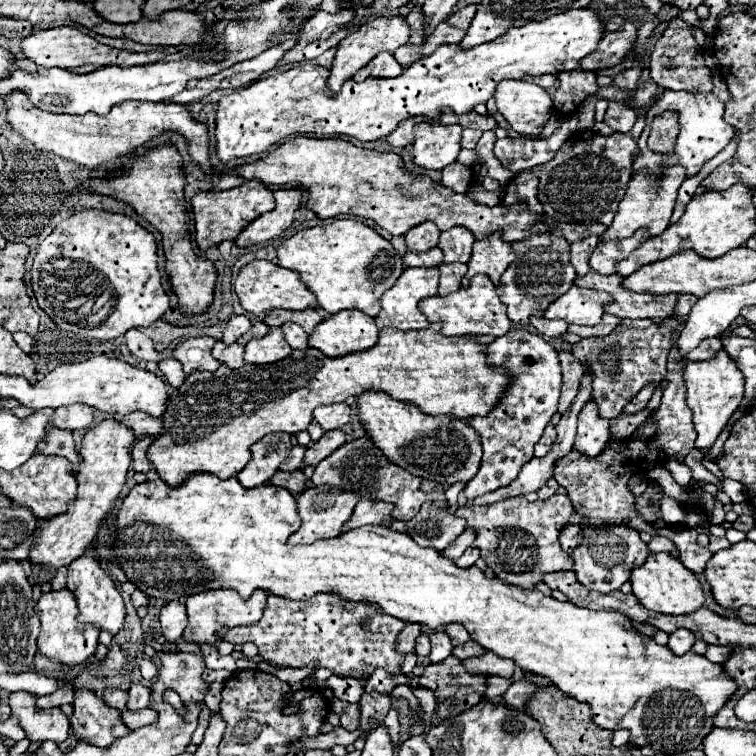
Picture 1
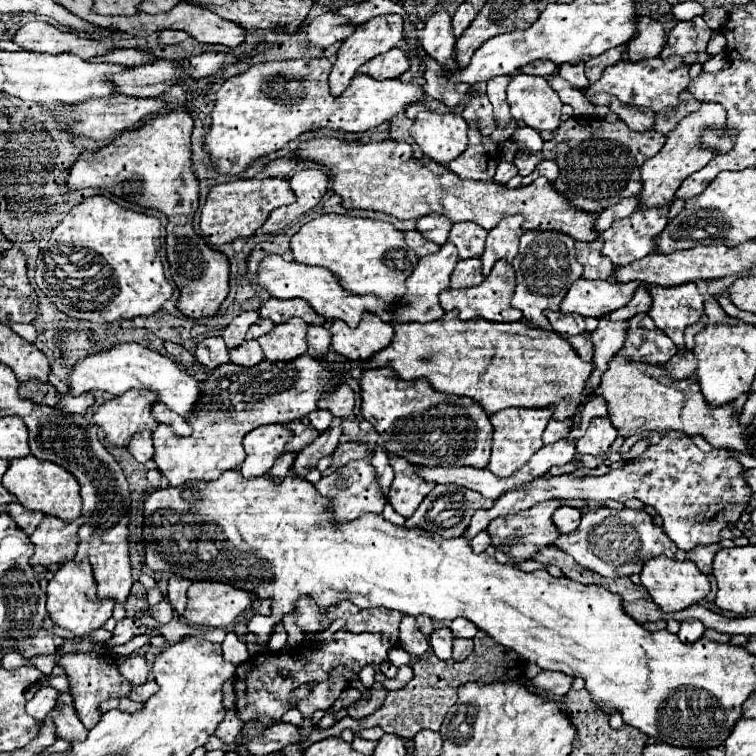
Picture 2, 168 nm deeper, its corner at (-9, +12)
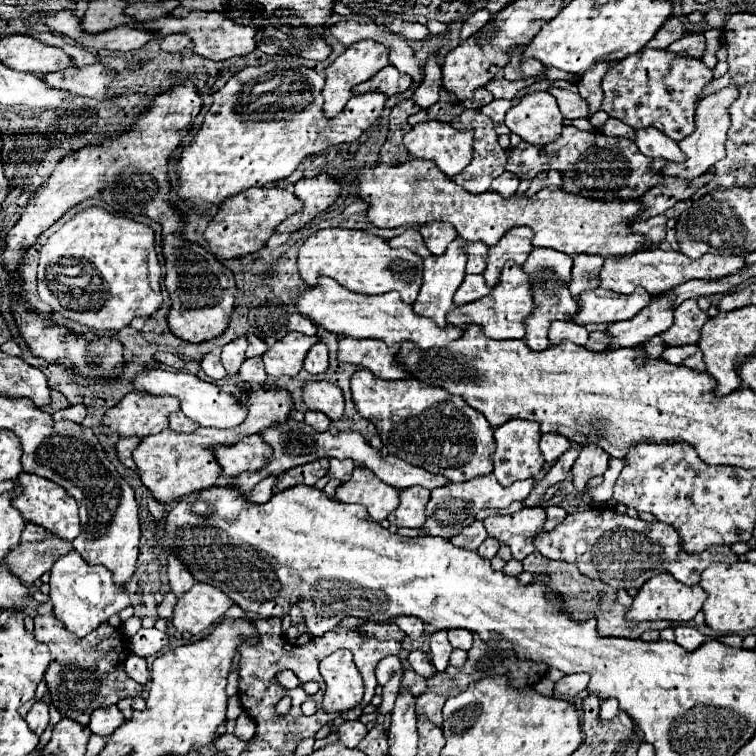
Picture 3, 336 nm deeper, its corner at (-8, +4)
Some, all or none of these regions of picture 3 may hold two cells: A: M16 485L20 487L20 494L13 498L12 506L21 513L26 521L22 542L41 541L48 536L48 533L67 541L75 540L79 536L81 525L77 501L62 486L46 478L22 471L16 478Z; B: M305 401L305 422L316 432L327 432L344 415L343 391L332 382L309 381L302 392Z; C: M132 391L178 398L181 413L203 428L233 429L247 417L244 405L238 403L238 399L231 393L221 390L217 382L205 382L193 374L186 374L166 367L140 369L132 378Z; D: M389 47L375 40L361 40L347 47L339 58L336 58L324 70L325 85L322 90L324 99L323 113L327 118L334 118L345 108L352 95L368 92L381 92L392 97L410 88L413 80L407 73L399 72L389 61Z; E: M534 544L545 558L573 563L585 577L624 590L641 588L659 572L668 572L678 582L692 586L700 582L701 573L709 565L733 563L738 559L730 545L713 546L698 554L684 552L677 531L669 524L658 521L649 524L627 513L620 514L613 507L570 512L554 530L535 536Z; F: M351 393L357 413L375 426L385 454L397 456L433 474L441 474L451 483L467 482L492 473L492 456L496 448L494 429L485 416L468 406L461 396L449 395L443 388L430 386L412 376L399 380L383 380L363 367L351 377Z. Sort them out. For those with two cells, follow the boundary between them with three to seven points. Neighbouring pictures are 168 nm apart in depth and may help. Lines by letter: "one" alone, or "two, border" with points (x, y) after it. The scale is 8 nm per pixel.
A: two, border (26, 522), (32, 521), (37, 523), (48, 532)
B: two, border (307, 410), (321, 411), (333, 423)
C: one
D: two, border (389, 64), (384, 65), (371, 77), (357, 83), (351, 89), (352, 94)
E: one
F: one

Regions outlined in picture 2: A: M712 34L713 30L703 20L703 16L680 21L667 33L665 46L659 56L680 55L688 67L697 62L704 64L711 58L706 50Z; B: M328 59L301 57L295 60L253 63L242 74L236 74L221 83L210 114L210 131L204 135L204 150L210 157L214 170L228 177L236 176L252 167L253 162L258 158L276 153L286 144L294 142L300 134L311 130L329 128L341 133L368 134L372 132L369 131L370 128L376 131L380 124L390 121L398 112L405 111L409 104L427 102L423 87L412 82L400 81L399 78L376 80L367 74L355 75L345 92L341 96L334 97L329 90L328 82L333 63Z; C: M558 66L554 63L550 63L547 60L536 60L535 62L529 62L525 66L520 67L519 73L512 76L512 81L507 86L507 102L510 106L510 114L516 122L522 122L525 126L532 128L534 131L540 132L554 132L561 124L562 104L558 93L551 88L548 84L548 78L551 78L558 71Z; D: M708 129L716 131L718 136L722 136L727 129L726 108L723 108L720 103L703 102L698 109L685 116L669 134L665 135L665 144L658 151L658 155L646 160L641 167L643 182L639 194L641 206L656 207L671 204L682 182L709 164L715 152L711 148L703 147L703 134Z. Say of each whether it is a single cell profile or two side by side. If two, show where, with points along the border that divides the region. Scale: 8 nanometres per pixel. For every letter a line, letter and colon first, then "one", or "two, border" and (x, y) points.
A: one
B: one
C: two, border (519, 73), (542, 75), (547, 78)
D: one

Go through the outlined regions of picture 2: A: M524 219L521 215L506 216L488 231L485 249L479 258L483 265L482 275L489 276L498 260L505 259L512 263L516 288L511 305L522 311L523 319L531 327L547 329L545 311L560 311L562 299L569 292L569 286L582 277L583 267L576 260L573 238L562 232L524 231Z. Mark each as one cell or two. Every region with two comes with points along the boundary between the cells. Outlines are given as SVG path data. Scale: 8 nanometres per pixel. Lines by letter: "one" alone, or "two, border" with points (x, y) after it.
A: two, border (525, 231), (519, 237), (517, 254), (512, 262)

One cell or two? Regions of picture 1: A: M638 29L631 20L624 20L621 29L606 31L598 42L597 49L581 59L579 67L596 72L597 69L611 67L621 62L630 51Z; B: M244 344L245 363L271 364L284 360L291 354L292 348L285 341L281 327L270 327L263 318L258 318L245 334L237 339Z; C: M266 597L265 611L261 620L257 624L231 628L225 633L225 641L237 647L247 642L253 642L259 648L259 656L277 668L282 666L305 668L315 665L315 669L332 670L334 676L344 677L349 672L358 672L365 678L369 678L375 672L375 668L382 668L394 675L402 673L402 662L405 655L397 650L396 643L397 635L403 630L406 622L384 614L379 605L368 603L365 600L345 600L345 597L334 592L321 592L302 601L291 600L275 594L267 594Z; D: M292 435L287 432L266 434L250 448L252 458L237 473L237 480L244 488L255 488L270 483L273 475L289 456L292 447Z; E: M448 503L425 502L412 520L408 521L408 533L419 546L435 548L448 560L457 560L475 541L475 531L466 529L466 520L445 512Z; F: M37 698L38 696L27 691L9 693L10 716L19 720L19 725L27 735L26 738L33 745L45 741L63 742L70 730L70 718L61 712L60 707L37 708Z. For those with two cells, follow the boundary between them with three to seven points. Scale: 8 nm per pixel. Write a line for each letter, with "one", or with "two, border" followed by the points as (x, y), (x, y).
A: one
B: two, border (271, 327), (265, 335), (253, 337), (245, 345)
C: one
D: one
E: two, border (466, 529), (453, 541), (440, 551)
F: one

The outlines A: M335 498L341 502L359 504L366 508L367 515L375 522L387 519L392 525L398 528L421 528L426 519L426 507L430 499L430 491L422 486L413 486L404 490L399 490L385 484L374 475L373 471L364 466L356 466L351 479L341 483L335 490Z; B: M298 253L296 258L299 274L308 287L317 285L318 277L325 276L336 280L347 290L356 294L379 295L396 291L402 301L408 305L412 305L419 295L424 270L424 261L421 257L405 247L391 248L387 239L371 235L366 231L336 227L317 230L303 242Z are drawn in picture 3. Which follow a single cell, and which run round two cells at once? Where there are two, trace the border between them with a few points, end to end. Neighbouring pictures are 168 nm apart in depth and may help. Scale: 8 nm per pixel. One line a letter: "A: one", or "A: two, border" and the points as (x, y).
A: two, border (400, 491), (396, 507), (385, 518)
B: one

